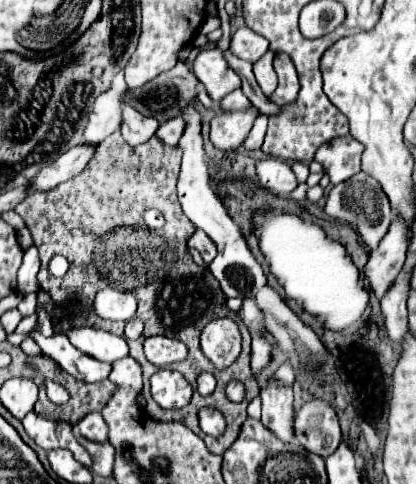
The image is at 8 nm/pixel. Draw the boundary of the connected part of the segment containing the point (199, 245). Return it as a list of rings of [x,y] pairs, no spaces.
[[[196,230],[196,234],[188,240],[187,247],[198,250],[202,254],[202,258],[204,258],[206,264],[210,264],[216,258],[216,254],[218,254],[216,244],[202,230]]]

